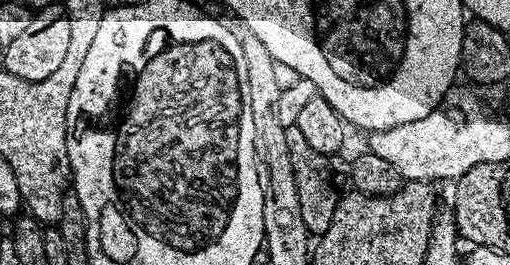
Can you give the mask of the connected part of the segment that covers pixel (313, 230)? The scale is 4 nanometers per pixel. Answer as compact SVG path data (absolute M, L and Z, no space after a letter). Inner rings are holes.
M295 124L286 128L286 147L290 151L290 163L294 167L294 187L298 187L298 204L302 207L302 223L306 223L309 234L325 233L330 227L330 219L334 219L334 211L349 184L349 162L343 161L343 156L334 153L314 151L314 147L306 143L302 131L298 131Z

